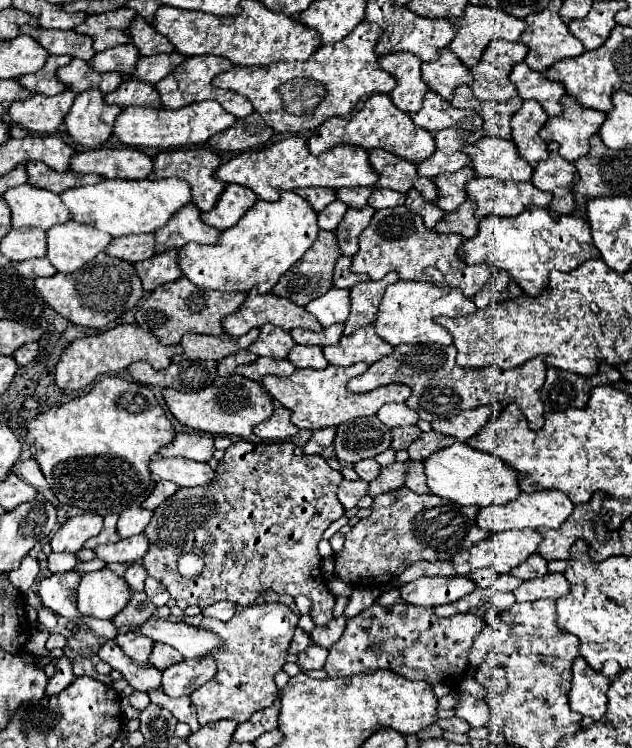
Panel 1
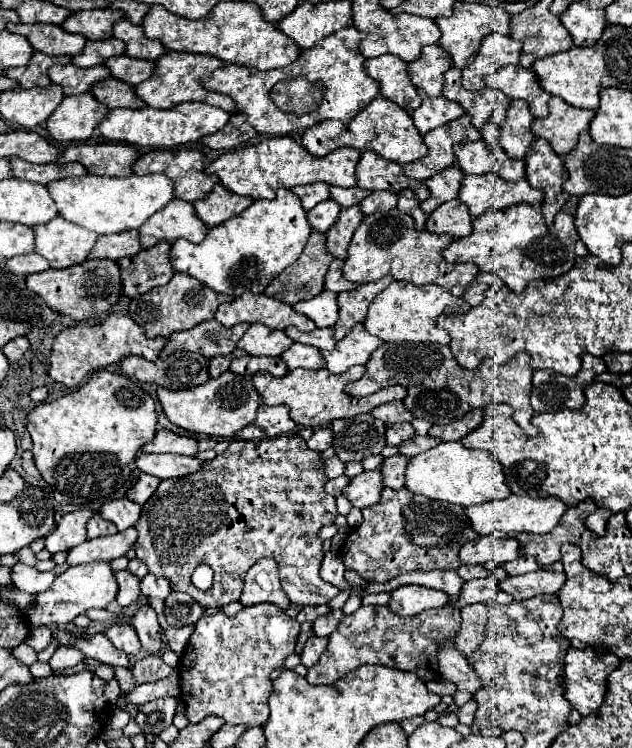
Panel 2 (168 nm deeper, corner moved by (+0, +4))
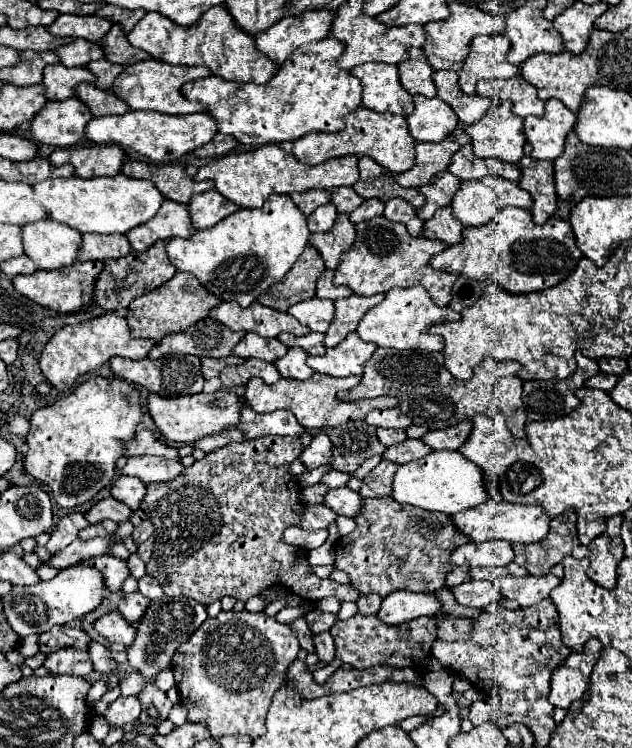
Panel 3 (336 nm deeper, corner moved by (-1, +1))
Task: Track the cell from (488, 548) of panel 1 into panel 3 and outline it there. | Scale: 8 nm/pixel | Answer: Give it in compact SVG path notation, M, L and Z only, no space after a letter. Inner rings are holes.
M490 540L482 544L464 544L452 554L454 566L506 566L514 560L512 544L504 540Z

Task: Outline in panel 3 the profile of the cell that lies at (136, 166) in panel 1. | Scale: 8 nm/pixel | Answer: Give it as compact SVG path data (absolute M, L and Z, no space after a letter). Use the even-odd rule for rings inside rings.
M72 146L52 152L50 164L62 166L66 162L74 164L76 176L96 178L96 176L114 176L120 174L126 152L118 146Z

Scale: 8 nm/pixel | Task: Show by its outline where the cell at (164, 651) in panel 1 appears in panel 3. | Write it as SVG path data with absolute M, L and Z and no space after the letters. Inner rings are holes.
M134 592L134 594L124 594L124 598L122 598L120 606L118 606L118 612L120 612L132 626L136 626L136 624L144 618L148 604L150 604L150 598L142 596L142 594L138 594L138 592Z

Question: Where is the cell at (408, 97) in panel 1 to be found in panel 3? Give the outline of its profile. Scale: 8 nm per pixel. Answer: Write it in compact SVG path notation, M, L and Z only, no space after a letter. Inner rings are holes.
M370 62L360 64L350 70L362 82L362 104L376 112L392 112L400 116L410 116L414 102L408 90L402 88L398 66Z

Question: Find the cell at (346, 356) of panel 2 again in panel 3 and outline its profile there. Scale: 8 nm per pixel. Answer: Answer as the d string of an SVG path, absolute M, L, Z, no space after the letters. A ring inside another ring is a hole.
M352 332L338 346L328 348L324 356L308 356L308 366L314 372L328 376L360 376L364 362L374 354L376 348L376 344L364 342L356 332Z

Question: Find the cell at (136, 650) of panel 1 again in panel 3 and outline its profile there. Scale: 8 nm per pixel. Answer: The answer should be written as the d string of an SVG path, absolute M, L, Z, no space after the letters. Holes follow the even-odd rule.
M110 612L94 622L94 628L108 640L108 642L120 642L126 648L134 642L136 630L122 618L120 612Z

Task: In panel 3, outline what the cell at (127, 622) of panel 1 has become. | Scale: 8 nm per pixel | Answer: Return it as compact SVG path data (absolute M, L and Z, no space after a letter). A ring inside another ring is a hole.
M106 556L106 558L94 558L94 562L82 562L86 566L94 566L104 574L104 582L110 592L122 592L124 580L130 576L130 570L126 566L126 560L120 560L116 556Z

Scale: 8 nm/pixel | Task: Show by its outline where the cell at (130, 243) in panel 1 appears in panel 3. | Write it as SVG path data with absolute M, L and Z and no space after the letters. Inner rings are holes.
M84 234L78 260L104 260L122 258L132 252L132 246L124 234Z

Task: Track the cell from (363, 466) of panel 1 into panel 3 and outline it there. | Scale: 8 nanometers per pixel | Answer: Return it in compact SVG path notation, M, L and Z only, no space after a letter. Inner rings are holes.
M330 470L330 472L322 478L322 482L324 482L326 486L330 486L330 488L340 488L340 486L346 486L346 484L348 484L348 480L350 480L350 474L340 472L340 470Z

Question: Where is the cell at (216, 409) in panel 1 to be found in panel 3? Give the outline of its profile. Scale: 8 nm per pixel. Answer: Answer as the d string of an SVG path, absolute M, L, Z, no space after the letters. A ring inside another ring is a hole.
M212 392L212 394L192 394L192 396L178 396L178 398L162 398L158 394L148 396L148 408L150 414L160 428L160 432L166 436L170 442L184 442L184 444L194 444L196 440L224 432L232 426L238 424L240 420L240 410L244 402L240 396L234 392Z

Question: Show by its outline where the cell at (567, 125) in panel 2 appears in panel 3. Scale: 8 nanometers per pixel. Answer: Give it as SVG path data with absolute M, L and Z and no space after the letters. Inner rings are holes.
M550 98L542 118L528 116L524 120L524 134L532 144L532 158L556 160L564 152L566 134L574 130L578 116L570 112L560 100Z

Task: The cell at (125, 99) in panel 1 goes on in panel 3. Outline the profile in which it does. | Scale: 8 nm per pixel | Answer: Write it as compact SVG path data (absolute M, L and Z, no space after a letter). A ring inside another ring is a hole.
M78 84L76 98L80 98L94 116L106 116L106 114L126 114L130 112L130 106L118 98L110 90L100 90L94 84Z

